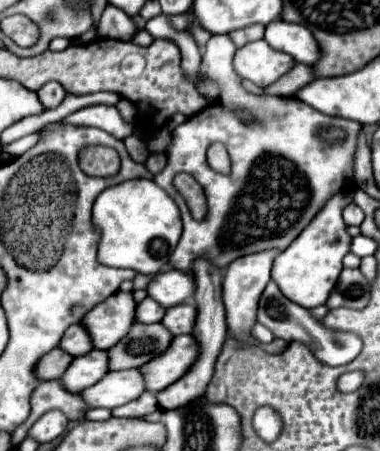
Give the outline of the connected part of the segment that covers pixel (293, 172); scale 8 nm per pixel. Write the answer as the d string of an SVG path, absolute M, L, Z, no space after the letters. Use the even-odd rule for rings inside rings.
M212 35L206 43L206 53L202 57L202 69L206 71L206 77L210 77L218 89L220 99L214 103L208 103L200 113L192 115L186 123L178 125L172 131L172 141L166 147L166 169L160 175L154 175L154 183L162 187L180 207L182 221L184 221L184 233L182 239L172 253L168 265L172 269L186 271L190 277L194 277L194 261L196 259L208 259L216 269L222 273L226 267L248 253L260 253L268 249L284 251L302 231L304 227L316 217L316 213L326 205L326 199L334 197L338 191L350 191L354 187L354 147L358 141L358 135L362 131L362 125L350 119L342 117L330 117L324 115L306 103L298 99L284 99L284 97L264 97L264 95L252 95L240 87L240 77L232 69L232 57L234 57L234 43L230 35ZM246 109L252 115L252 123L244 123L240 119L240 111ZM320 127L342 127L346 131L346 139L342 145L328 145L318 137ZM212 143L222 143L228 149L232 171L228 175L220 175L210 169L206 161L206 151ZM176 173L190 173L204 189L206 201L208 201L208 213L206 219L194 221L186 203L174 195L172 179Z

